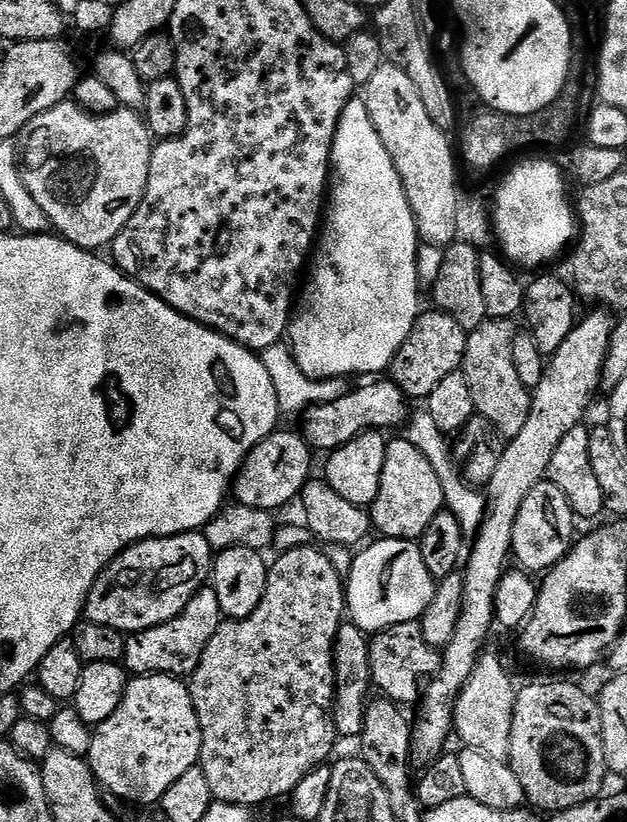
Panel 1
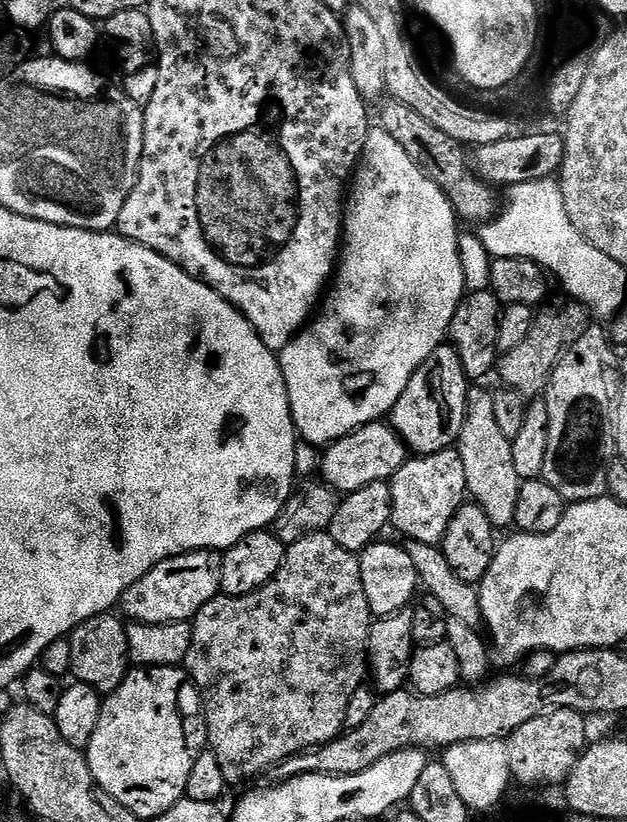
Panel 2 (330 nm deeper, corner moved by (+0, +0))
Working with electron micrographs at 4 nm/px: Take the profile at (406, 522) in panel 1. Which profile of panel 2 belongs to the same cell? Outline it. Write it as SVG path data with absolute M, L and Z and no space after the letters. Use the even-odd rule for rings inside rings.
M455 447L435 452L429 456L416 456L410 458L394 474L390 481L392 485L392 523L393 529L404 535L405 541L413 540L419 544L439 545L446 534L446 526L450 526L450 518L458 514L460 507L466 503L468 487L466 486L466 469L462 466L462 458Z

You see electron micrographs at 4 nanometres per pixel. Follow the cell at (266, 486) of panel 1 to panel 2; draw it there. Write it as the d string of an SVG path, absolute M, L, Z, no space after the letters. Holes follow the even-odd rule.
M377 422L362 426L349 436L327 445L320 458L319 475L328 487L335 488L337 493L347 494L362 490L362 486L370 486L370 482L391 481L392 476L398 474L409 459L410 449L392 429L391 423Z

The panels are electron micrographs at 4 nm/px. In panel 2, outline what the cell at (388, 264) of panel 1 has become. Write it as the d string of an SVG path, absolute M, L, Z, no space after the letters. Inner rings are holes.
M373 127L366 138L364 153L360 156L359 165L350 184L350 191L346 196L342 255L339 257L338 267L335 269L334 279L323 297L322 307L319 309L320 317L318 317L318 312L315 319L278 353L282 378L286 382L288 391L292 420L296 424L296 431L303 443L327 446L334 443L335 440L341 440L344 436L358 431L362 426L383 421L391 413L394 402L398 402L402 390L406 390L410 378L423 366L426 358L430 358L433 350L445 343L448 327L454 318L454 310L458 310L461 300L466 295L462 264L459 261L461 233L458 229L456 230L456 224L458 225L456 211L450 206L443 190L417 166L414 158L410 158L410 154L406 154L406 150L402 150L402 146L398 146L398 142L394 142L394 138L390 138L390 134L386 134L384 128Z

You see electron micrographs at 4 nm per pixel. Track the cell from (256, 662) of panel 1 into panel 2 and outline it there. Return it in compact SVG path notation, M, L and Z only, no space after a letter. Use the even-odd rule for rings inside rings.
M315 532L312 536L287 545L278 574L274 574L274 578L270 578L266 586L245 596L218 594L213 600L206 602L202 610L198 610L198 614L191 621L192 641L183 667L191 683L200 691L204 718L208 725L207 747L218 758L218 764L222 766L222 774L226 774L229 785L236 786L243 780L252 780L263 772L271 773L286 758L296 756L299 752L307 752L310 748L320 748L345 731L346 706L350 706L350 697L354 694L354 690L358 690L366 680L368 639L373 619L370 602L366 602L366 590L362 586L359 555L350 550L342 550L342 546L338 546L338 542L334 542L334 538L330 538L327 532Z

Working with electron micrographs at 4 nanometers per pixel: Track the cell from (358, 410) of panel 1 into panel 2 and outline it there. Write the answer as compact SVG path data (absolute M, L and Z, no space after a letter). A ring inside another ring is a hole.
M451 343L433 350L430 358L410 378L406 390L390 413L392 429L416 456L429 456L453 447L459 441L466 418L470 381Z

